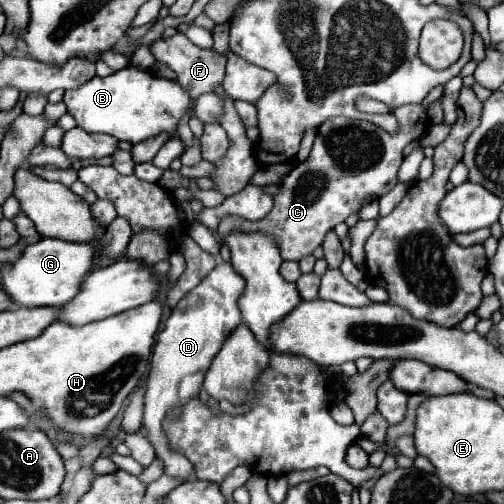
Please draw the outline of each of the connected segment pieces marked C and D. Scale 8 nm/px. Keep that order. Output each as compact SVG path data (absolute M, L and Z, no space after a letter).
M406 104L394 109L393 114L399 122L399 132L395 134L367 120L351 120L345 116L325 120L317 130L309 158L285 176L273 210L259 222L247 222L237 216L223 218L217 230L221 240L231 232L261 232L277 240L283 260L297 262L313 254L329 230L361 208L367 194L383 196L397 184L397 170L403 162L401 152L411 140L423 138L429 118L423 104Z
M229 262L217 264L209 276L205 276L191 292L187 292L187 296L179 300L179 304L167 318L163 332L159 332L157 336L151 358L151 370L147 378L143 424L149 430L147 438L153 444L157 458L163 460L165 474L169 476L179 476L187 480L193 474L193 466L183 454L171 452L167 448L161 424L169 410L177 410L187 400L199 394L199 388L203 384L211 360L223 346L227 334L241 324L241 310L237 306L237 300L243 294L243 288L245 280L233 270Z

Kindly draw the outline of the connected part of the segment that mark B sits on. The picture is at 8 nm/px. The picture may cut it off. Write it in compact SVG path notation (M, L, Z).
M127 66L105 78L91 78L87 84L65 92L63 102L67 112L75 118L77 126L89 134L109 134L119 140L137 144L159 132L175 134L179 118L191 106L187 92L171 80L159 78L151 72Z

